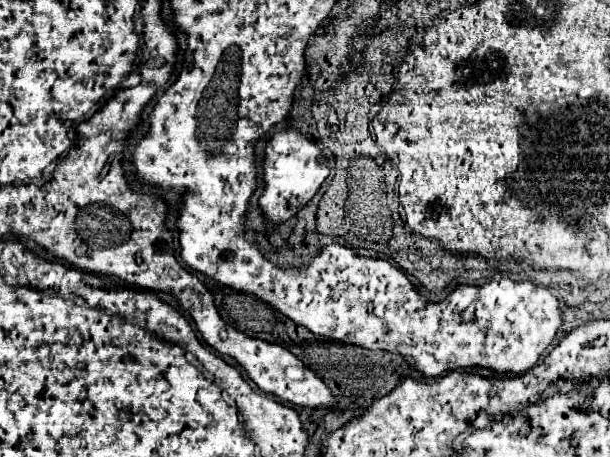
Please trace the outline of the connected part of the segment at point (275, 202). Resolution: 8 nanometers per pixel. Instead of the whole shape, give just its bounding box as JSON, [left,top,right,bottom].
[260,129,328,223]

